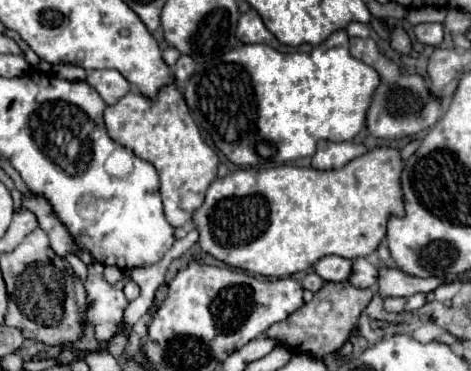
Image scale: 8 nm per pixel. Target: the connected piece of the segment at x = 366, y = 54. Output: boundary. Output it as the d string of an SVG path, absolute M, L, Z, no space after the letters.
M351 37L349 43L351 43L351 55L355 59L361 59L363 63L373 67L381 75L381 85L377 87L373 101L371 101L371 107L367 111L367 129L373 137L399 139L405 135L415 135L415 133L435 125L441 119L441 115L443 115L441 103L429 93L429 87L425 85L423 77L401 75L399 67L377 51L377 45L373 39Z

